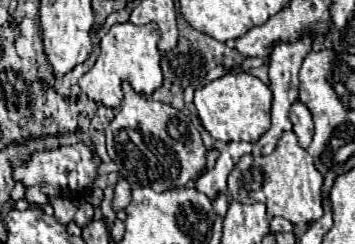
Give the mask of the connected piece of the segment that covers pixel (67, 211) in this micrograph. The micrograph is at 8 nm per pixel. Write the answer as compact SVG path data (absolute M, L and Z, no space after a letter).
M63 197L51 199L51 207L55 209L55 219L63 225L67 225L73 219L75 211L77 211L77 207L69 199L63 199Z

